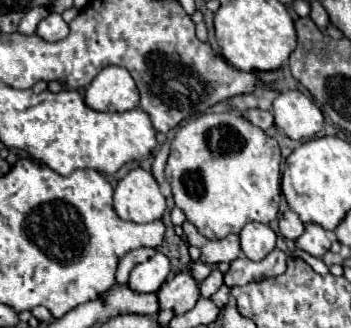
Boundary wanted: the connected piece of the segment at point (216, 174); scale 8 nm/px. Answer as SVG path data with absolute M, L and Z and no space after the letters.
M238 112L202 114L184 124L172 144L164 168L176 206L198 232L210 240L240 234L248 222L270 224L282 198L281 150L278 142Z

